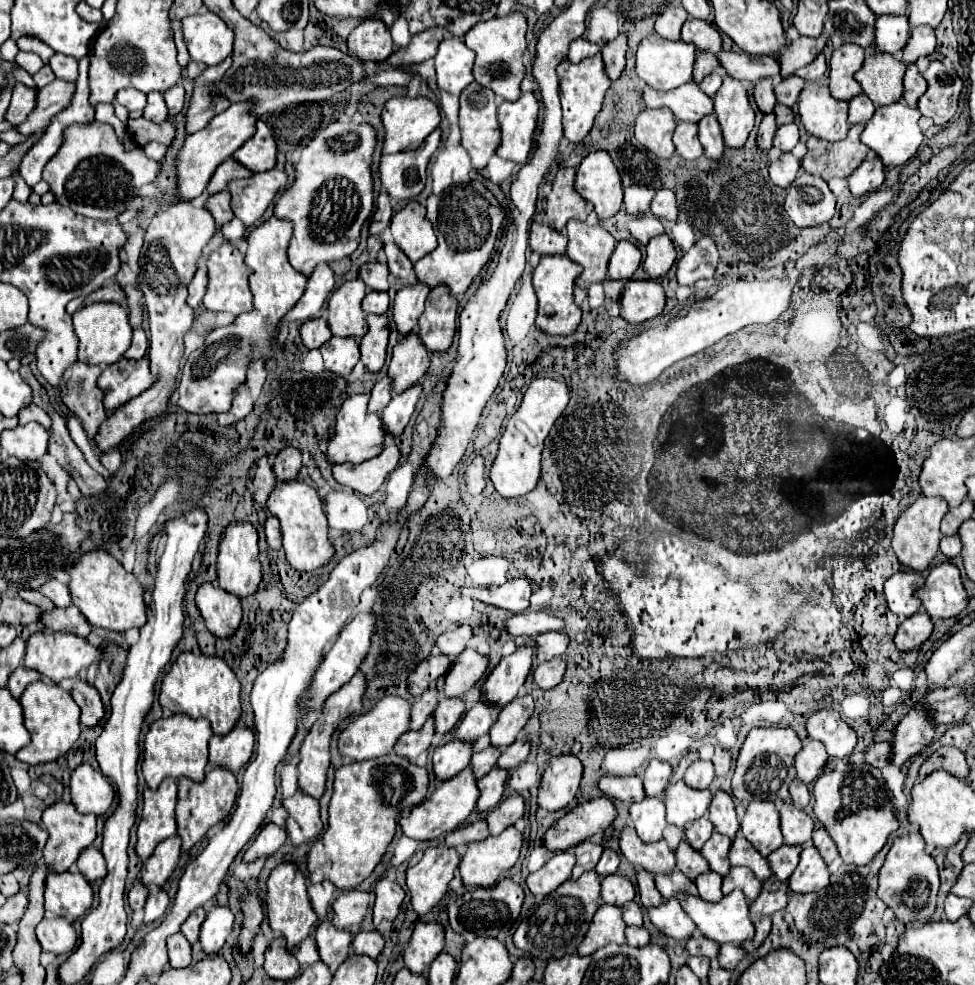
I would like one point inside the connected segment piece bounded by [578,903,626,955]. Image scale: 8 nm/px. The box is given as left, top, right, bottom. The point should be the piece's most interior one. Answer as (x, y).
(607, 926)

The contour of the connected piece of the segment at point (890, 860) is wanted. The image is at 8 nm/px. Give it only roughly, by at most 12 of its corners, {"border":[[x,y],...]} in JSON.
{"border":[[918,831],[894,839],[878,897],[904,923],[936,909],[938,865]]}

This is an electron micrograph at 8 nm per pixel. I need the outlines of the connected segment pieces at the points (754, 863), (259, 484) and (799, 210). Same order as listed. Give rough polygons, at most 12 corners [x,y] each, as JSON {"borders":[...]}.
{"borders":[[[740,833],[730,847],[730,863],[752,869],[762,881],[772,877],[762,857]],[[268,457],[250,469],[254,501],[266,509],[276,477]],[[800,175],[784,209],[798,227],[824,223],[836,199],[822,177]]]}

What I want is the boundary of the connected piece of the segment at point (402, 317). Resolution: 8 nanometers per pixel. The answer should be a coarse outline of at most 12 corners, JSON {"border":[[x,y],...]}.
{"border":[[400,287],[394,323],[400,335],[416,327],[430,287]]}

